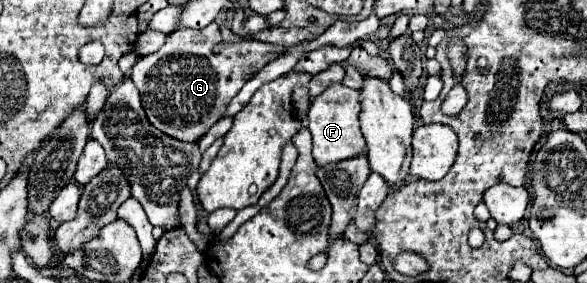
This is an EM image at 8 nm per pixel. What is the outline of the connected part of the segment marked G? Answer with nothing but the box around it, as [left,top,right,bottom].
[130,22,286,142]

